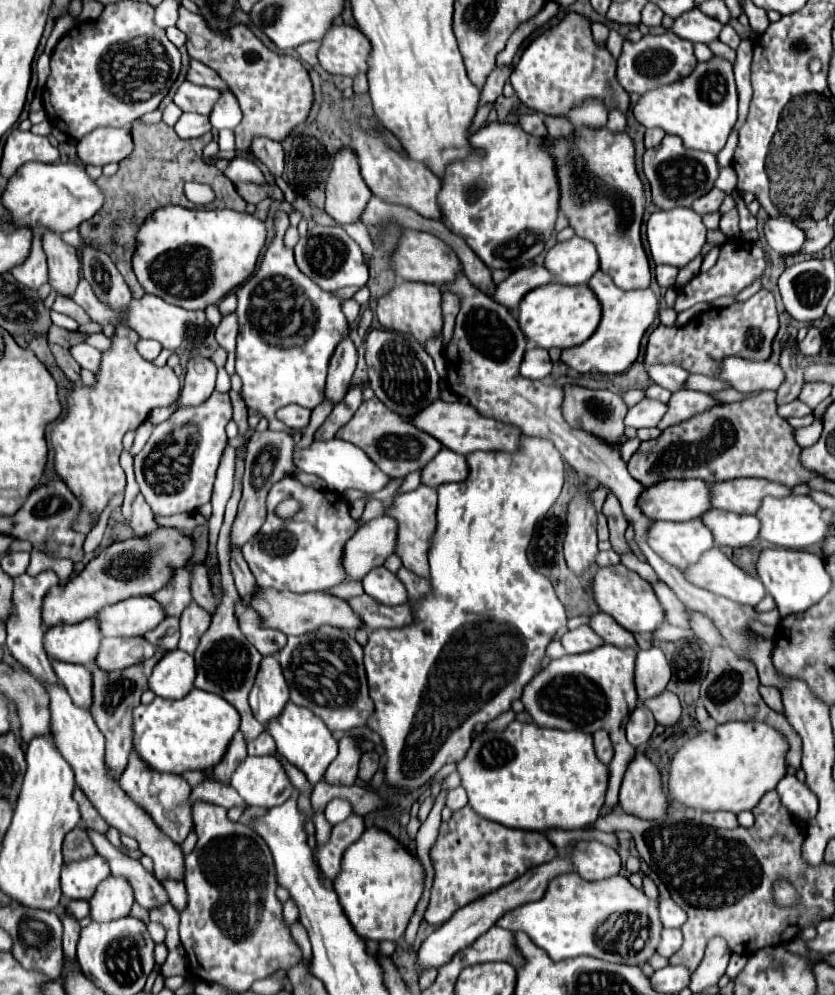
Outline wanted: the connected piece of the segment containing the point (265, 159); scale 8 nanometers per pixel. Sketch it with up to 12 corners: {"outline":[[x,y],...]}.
{"outline":[[255,138],[251,152],[273,178],[283,174],[285,154],[279,142]]}

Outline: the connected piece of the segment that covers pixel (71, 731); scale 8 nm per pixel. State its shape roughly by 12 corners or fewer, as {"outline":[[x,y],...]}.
{"outline":[[45,684],[51,732],[101,818],[139,842],[155,878],[185,854],[105,770],[105,738],[61,684]]}

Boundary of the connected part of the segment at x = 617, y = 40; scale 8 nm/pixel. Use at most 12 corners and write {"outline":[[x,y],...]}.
{"outline":[[611,30],[607,49],[615,59],[621,54],[624,38]]}

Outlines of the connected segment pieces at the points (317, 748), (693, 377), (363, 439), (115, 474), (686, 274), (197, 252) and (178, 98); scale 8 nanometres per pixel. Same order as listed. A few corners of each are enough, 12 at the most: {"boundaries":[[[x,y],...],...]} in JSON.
{"boundaries":[[[287,702],[265,730],[277,752],[323,778],[337,740],[309,708]],[[690,374],[684,389],[711,394],[730,385],[719,379]],[[363,400],[335,438],[359,446],[391,478],[421,470],[443,448]],[[117,326],[97,386],[51,424],[55,470],[91,530],[125,490],[125,432],[173,404],[181,382]],[[701,256],[683,266],[677,276],[677,288],[685,286],[701,266]],[[161,206],[131,258],[147,294],[221,302],[267,230],[235,210]],[[183,82],[173,102],[183,112],[209,114],[219,94]]]}

